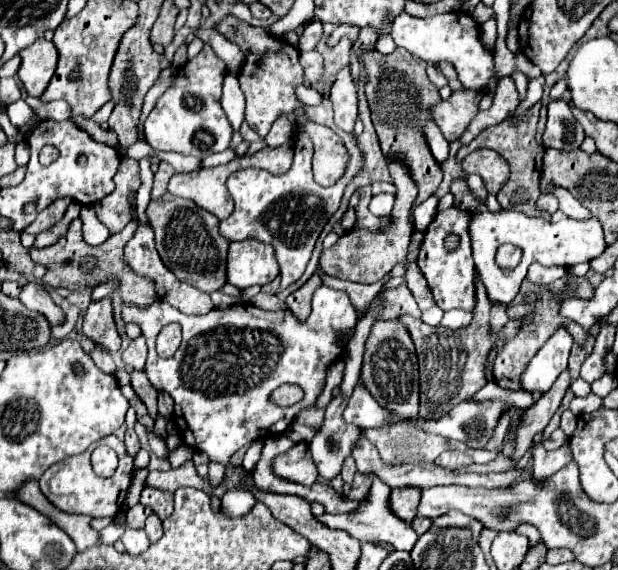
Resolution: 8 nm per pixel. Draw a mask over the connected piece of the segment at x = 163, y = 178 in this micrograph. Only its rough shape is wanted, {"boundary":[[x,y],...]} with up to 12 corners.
{"boundary":[[160,161],[154,175],[152,199],[166,193],[166,185],[176,171]]}

